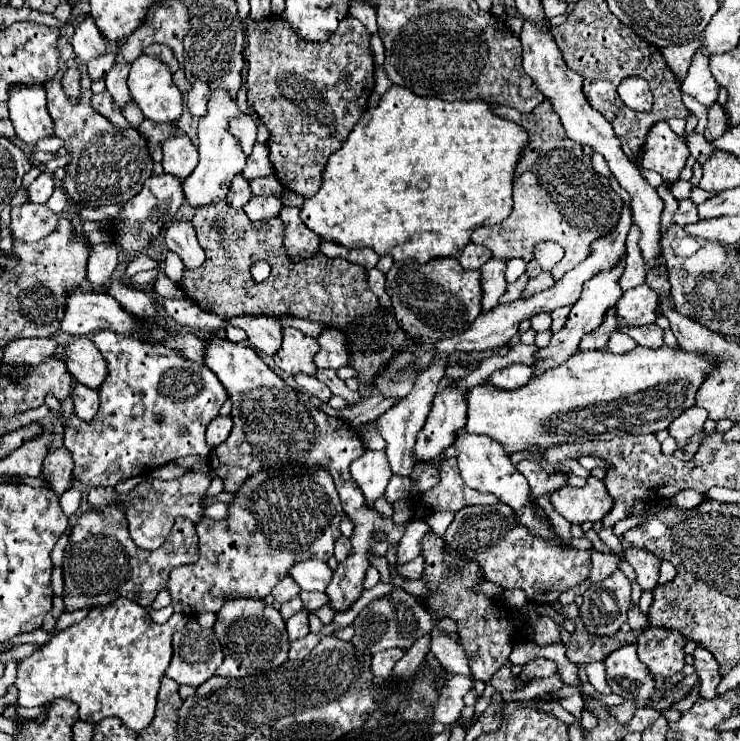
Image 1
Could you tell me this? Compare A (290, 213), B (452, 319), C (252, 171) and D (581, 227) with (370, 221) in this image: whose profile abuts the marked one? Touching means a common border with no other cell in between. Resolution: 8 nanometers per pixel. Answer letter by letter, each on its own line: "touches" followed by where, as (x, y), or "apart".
A: touches (307, 226)
B: touches (426, 262)
C: apart
D: touches (513, 169)

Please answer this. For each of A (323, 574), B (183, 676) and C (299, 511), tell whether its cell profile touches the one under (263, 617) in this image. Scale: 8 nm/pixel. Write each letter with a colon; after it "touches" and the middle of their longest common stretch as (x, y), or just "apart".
A: apart
B: touches (221, 649)
C: touches (238, 597)

